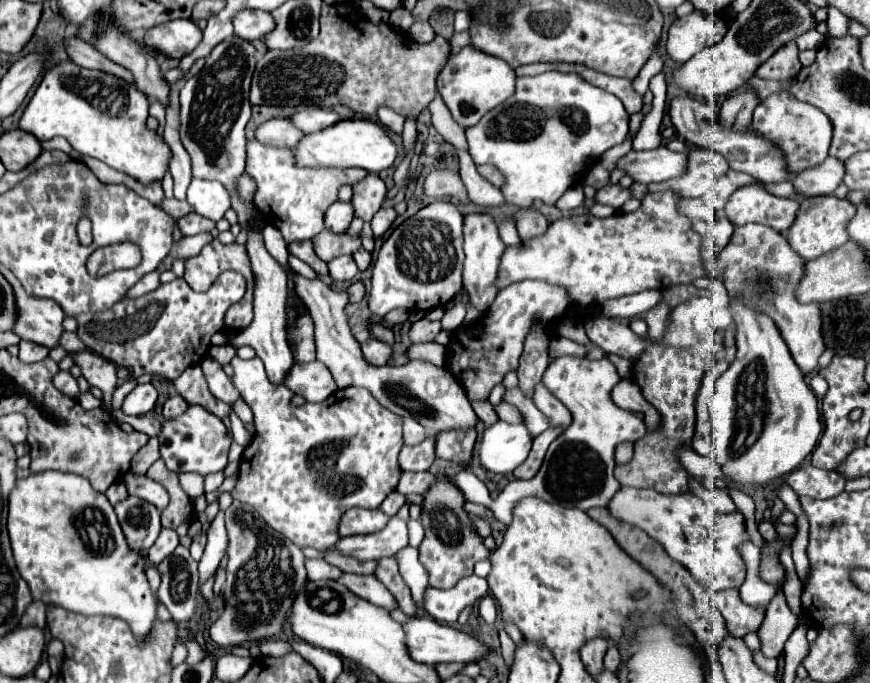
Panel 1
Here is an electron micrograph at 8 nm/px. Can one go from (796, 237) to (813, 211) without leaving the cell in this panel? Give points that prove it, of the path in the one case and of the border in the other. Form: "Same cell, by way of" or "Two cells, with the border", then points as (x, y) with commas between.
Same cell, by way of (795, 235)

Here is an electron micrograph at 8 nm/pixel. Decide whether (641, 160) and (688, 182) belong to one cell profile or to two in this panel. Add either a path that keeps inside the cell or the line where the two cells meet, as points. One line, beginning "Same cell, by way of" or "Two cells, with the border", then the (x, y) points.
Two cells, with the border (647, 185), (682, 175), (682, 172), (685, 172), (686, 169), (686, 152)

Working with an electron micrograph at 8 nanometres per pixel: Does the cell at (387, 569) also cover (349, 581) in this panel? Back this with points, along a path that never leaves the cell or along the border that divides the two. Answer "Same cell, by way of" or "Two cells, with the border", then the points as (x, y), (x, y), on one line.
Two cells, with the border (375, 576), (395, 596), (395, 599), (397, 599), (398, 603), (398, 608)

